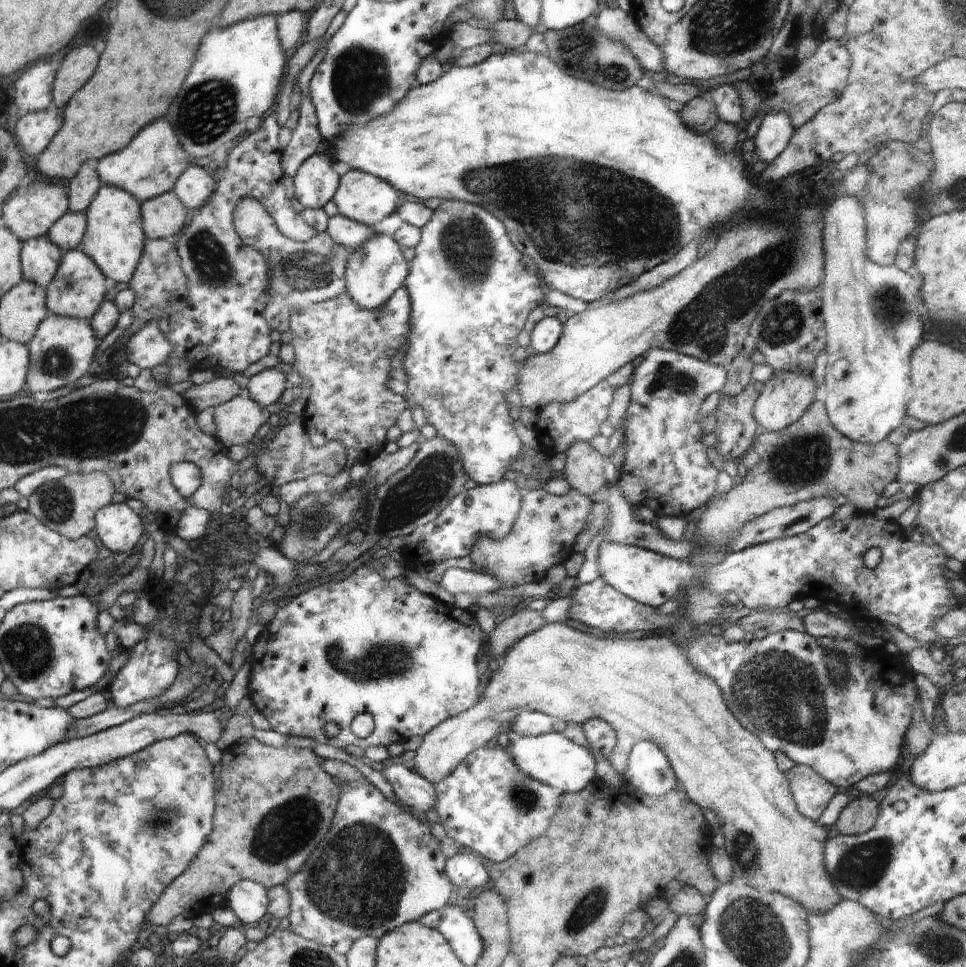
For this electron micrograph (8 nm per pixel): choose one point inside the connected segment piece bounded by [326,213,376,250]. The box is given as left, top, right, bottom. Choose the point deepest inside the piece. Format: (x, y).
(345, 231)

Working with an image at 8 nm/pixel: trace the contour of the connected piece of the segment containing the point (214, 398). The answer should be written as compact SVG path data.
M221 376L214 381L194 385L182 394L184 400L197 411L214 408L241 394L241 388L233 376Z

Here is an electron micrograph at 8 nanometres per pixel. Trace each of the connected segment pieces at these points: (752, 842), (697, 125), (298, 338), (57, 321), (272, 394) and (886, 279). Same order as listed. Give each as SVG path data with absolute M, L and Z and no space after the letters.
M550 622L546 623L542 628L523 636L520 640L516 641L507 651L506 654L500 658L497 671L493 671L487 675L488 682L483 691L482 697L479 698L477 703L474 703L468 710L461 712L459 715L447 718L443 720L438 726L435 726L431 731L428 731L423 736L420 747L416 750L416 771L418 771L426 780L429 780L432 784L436 784L444 780L459 764L471 753L480 747L486 747L489 740L497 738L499 734L508 733L511 728L512 718L516 717L522 711L540 711L550 716L562 719L564 722L583 724L587 720L590 720L592 716L594 719L604 719L610 723L610 726L614 728L617 743L613 748L612 755L609 756L612 766L616 769L616 772L623 774L626 767L626 756L631 750L633 744L638 741L650 740L650 742L656 743L656 746L662 748L662 752L666 754L666 758L670 762L673 773L676 774L678 782L682 784L684 792L688 794L688 798L692 802L696 802L700 808L708 808L716 814L718 822L722 824L720 831L723 832L725 842L724 850L727 852L731 865L733 868L732 882L738 885L750 885L758 892L772 892L780 893L781 895L794 898L798 904L810 913L825 913L829 911L834 905L838 904L842 898L838 894L837 888L834 888L833 882L830 880L828 873L824 866L824 849L828 838L833 834L833 831L827 827L823 827L817 821L810 820L804 815L800 814L794 802L791 788L789 787L789 780L786 778L776 764L775 756L773 752L770 752L757 736L752 736L746 728L740 726L740 722L732 716L732 712L728 710L724 695L720 687L709 676L704 675L698 671L695 666L690 662L689 658L685 655L683 648L676 645L674 641L667 638L666 635L644 636L641 639L637 638L600 638L585 631L577 630L570 627L566 623Z
M700 95L690 99L682 110L679 111L684 119L685 125L696 132L706 133L713 129L720 120L714 101L706 96Z
M404 286L399 288L382 307L368 310L362 308L352 300L345 290L339 297L311 304L307 310L292 312L290 316L290 332L293 338L290 342L294 347L294 371L303 378L310 380L310 395L306 404L299 412L299 417L306 427L311 443L316 447L330 441L340 441L347 448L347 466L336 476L323 474L310 475L299 481L292 481L280 487L280 498L291 508L299 500L308 495L318 495L319 492L333 492L343 495L350 490L350 469L358 462L370 464L386 442L386 432L390 426L396 424L396 418L402 410L406 410L406 400L402 395L396 396L388 390L388 374L390 374L390 360L396 350L406 342L411 334L412 301Z
M52 313L39 324L34 338L27 346L31 351L31 368L28 373L30 392L50 392L62 386L72 387L78 378L88 372L94 352L98 348L95 329L86 319Z
M278 368L262 370L249 378L244 394L250 396L259 405L267 408L274 407L274 402L280 400L286 388L284 375Z
M838 195L825 202L821 243L823 277L822 296L827 332L828 361L823 380L826 389L824 406L832 426L859 443L877 443L902 424L907 414L907 398L911 393L910 357L922 338L921 315L925 313L921 292L910 275L894 265L879 265L867 255L865 210L856 197Z

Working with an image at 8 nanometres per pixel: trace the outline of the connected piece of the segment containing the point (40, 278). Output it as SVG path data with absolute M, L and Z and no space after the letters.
M49 234L22 242L22 267L24 280L34 281L43 287L54 278L60 264L60 247L49 240Z

